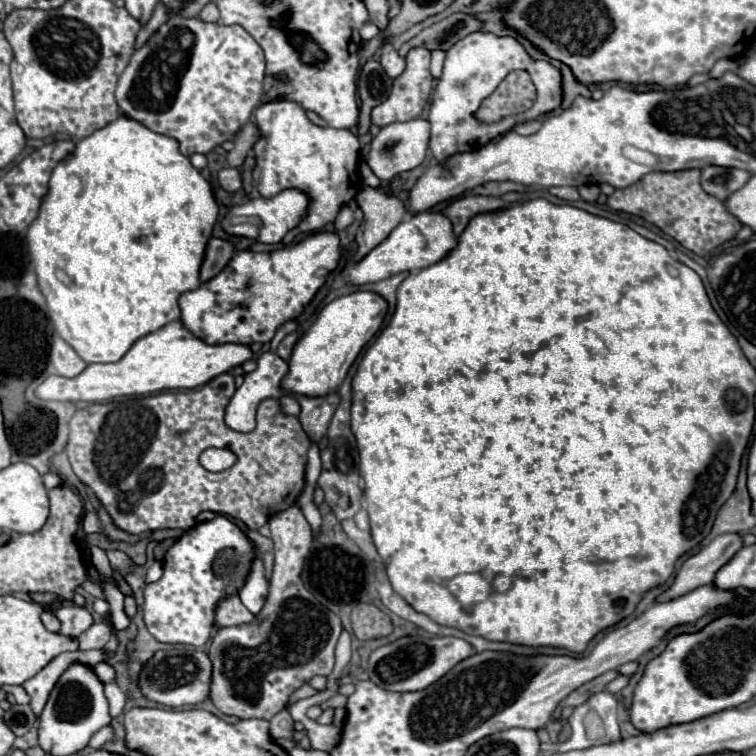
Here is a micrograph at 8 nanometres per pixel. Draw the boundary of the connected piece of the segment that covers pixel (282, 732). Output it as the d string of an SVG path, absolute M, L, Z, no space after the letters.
M285 707L283 711L279 711L271 721L271 737L273 739L291 739L293 737L293 733L295 733L295 729L293 729L293 719L291 719L291 715L289 715L289 709Z

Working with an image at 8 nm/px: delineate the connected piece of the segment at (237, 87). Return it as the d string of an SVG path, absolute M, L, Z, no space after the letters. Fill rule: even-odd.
M177 13L171 15L171 19L167 23L163 23L151 37L149 41L137 49L133 55L131 55L131 61L127 63L123 75L119 77L119 83L117 83L117 91L115 91L115 97L117 97L117 105L121 109L123 115L129 115L131 119L137 119L139 123L145 123L151 131L157 131L161 135L169 135L173 139L179 141L181 145L181 153L183 155L193 155L193 153L209 153L211 149L215 149L215 145L221 145L229 139L233 139L237 135L237 131L249 121L253 109L259 105L259 99L261 99L261 87L263 87L263 75L265 75L265 57L263 57L263 51L261 47L257 45L257 41L243 29L243 27L225 27L225 25L219 25L219 23L203 23L201 19L193 17L193 19L183 19L179 17Z

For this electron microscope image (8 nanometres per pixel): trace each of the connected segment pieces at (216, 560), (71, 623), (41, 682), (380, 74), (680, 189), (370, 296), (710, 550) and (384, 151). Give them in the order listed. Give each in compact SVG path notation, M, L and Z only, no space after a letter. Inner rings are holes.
M227 517L203 521L181 535L163 559L163 577L145 589L143 621L147 631L161 643L201 647L211 637L213 607L217 599L239 591L249 575L253 547L247 535Z
M63 607L57 611L57 619L61 621L61 635L81 635L81 631L93 623L91 613L81 607Z
M77 650L74 652L64 652L61 655L57 655L55 659L49 661L49 665L45 665L35 677L27 679L23 683L25 691L29 693L31 697L31 707L35 711L35 715L39 715L45 707L45 703L49 698L51 689L55 687L55 683L59 681L59 677L65 673L65 669L73 663L83 663L83 665L91 665L95 667L97 663L109 659L113 653L107 653L104 650Z
M371 59L363 65L359 75L359 99L361 99L361 115L359 115L359 135L365 135L369 131L369 115L371 109L377 107L377 103L383 103L389 97L393 79L385 73L379 61Z
M699 169L675 173L647 173L635 185L627 189L615 189L607 203L615 211L641 215L643 219L657 225L663 233L677 239L685 249L697 255L709 255L715 247L733 239L743 225L735 215L727 211L723 201L713 199L713 195L701 189L699 177Z
M355 291L327 303L317 321L295 343L289 359L289 371L281 379L281 389L285 393L307 397L323 397L327 393L333 393L343 383L363 345L367 345L381 329L385 313L387 301L381 295L369 291Z
M737 533L715 537L709 545L705 545L699 553L691 555L681 565L673 585L667 591L663 591L655 601L657 603L671 601L697 587L711 585L713 575L719 571L719 567L723 567L741 547L743 547L743 539Z
M411 119L405 123L391 123L373 137L367 165L381 181L391 181L397 173L415 169L417 165L423 163L427 143L429 143L429 121L427 119Z

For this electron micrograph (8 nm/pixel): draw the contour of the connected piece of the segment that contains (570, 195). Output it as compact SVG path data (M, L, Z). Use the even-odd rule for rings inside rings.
M551 187L549 193L557 195L559 199L565 199L565 201L577 201L579 199L579 191L575 187Z

